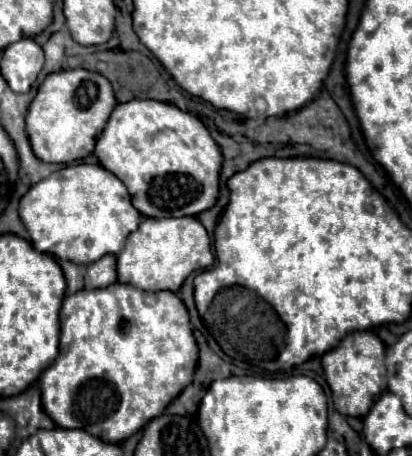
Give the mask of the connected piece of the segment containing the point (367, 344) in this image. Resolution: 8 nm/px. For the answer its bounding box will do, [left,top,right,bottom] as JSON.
[322,332,386,418]

